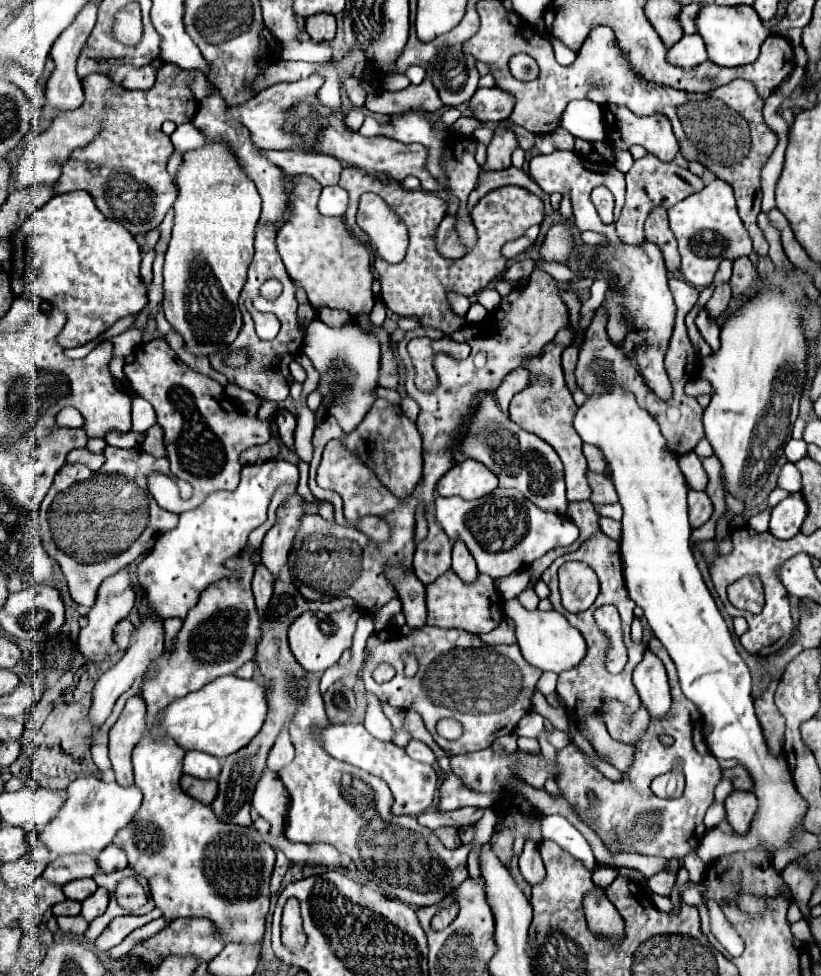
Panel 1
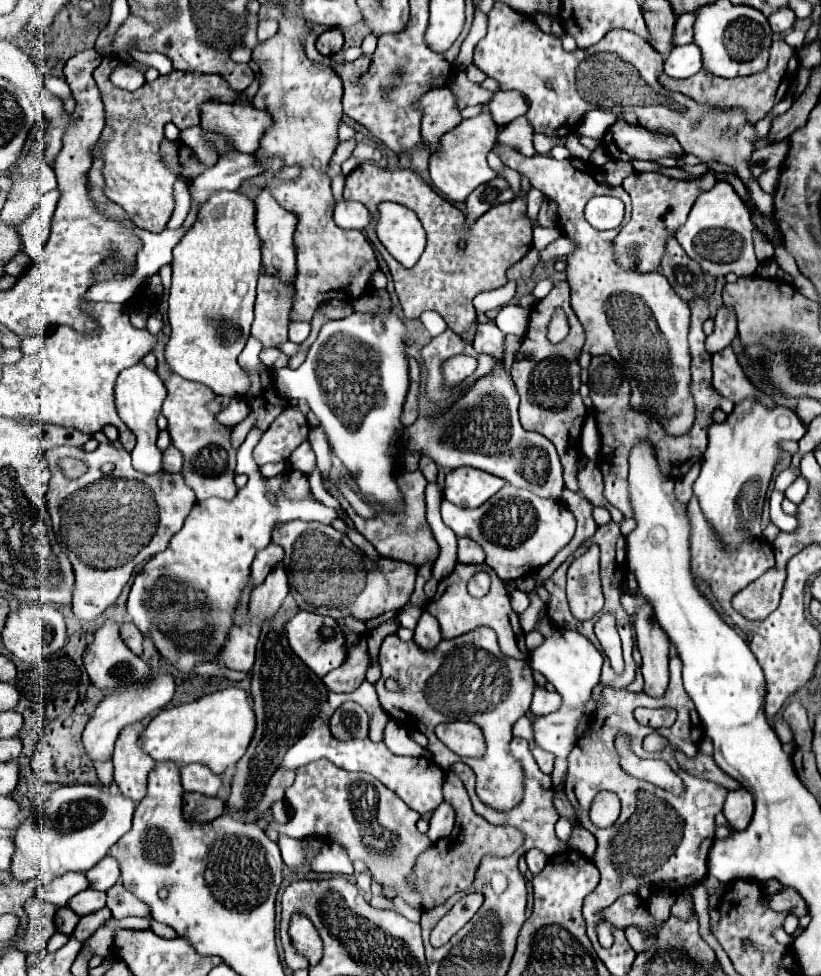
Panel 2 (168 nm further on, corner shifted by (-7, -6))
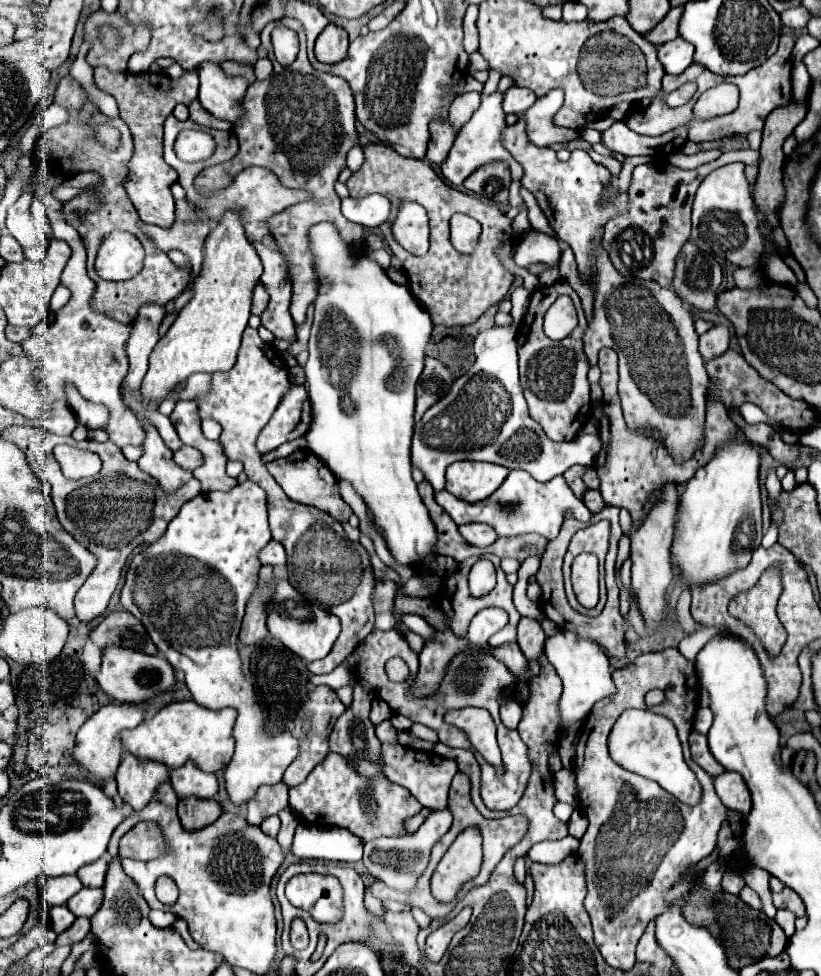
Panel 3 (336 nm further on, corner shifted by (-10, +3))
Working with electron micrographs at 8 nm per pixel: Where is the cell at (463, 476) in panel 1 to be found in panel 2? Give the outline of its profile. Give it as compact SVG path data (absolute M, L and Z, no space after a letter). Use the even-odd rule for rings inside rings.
M459 467L447 475L443 495L447 501L459 507L479 507L503 485L505 479L487 471L479 471L475 467Z

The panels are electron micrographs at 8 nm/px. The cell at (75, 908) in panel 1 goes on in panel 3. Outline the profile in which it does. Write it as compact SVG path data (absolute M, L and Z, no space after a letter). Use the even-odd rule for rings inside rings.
M66 906L50 908L50 912L48 912L48 924L50 924L50 928L52 928L56 934L64 932L66 928L70 928L72 922L74 922L74 914L72 914Z

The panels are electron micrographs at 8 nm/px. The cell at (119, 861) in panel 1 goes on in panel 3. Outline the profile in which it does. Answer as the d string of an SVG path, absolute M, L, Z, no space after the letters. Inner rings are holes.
M100 858L100 860L96 860L96 864L88 864L88 866L80 868L80 872L76 872L76 876L88 888L102 888L106 870L108 870L108 860Z

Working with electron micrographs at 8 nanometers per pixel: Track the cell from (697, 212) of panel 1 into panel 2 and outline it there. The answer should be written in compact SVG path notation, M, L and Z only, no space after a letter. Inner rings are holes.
M719 181L711 191L701 195L687 223L675 233L683 251L701 265L701 271L711 277L723 277L727 273L735 273L737 277L747 277L757 271L759 261L753 253L753 223L747 205L739 199L733 187L725 181Z

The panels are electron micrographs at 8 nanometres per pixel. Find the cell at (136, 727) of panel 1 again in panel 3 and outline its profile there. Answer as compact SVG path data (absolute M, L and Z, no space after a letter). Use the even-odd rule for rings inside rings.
M122 760L116 774L118 794L134 810L142 810L166 780L168 768L164 764L148 764L148 760Z

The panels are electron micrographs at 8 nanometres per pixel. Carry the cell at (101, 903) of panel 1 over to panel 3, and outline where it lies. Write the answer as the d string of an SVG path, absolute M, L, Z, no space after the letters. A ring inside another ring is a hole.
M76 918L76 922L56 938L56 946L66 946L66 944L72 946L72 944L84 940L88 932L90 932L90 920L88 918Z

